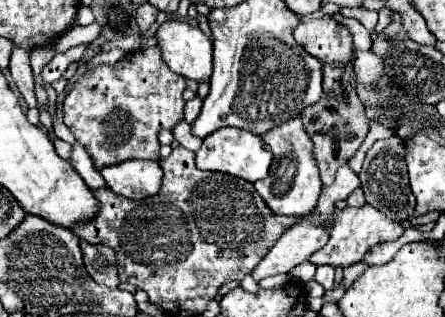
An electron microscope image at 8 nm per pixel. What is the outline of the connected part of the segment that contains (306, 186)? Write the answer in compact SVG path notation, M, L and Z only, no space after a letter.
M301 115L289 119L287 123L281 123L279 127L273 127L271 131L263 133L261 139L273 151L273 161L269 167L269 175L255 183L255 189L259 191L259 195L271 207L271 211L275 211L275 215L303 217L311 213L317 205L323 183L319 179L317 161L313 157L313 141L303 127Z

